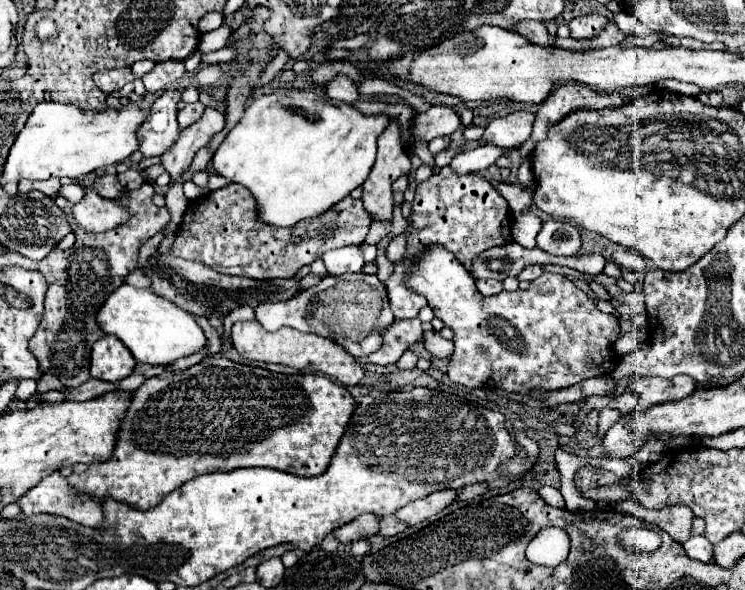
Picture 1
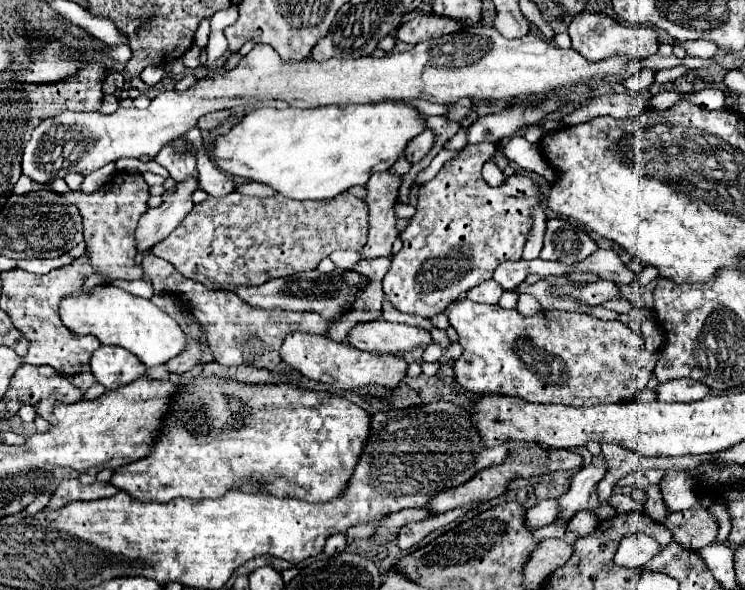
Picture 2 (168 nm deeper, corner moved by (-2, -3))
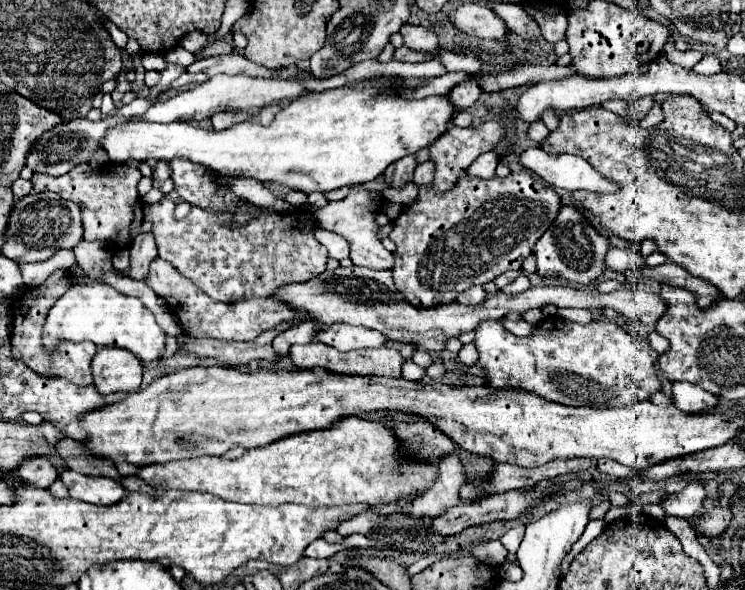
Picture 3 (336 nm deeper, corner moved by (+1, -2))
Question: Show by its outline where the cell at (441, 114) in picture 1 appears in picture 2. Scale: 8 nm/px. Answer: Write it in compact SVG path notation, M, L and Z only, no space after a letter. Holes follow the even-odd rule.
M427 129L423 135L417 135L409 145L407 145L407 149L405 149L405 157L407 157L407 161L413 165L413 163L419 163L427 153L429 153L429 149L433 147L433 143L435 143L435 137L433 137L433 131L431 129Z

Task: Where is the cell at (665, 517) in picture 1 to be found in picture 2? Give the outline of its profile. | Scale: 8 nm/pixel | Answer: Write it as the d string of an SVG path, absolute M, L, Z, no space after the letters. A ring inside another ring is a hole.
M691 507L687 511L675 511L663 523L677 543L687 549L699 549L717 541L719 523L705 507Z

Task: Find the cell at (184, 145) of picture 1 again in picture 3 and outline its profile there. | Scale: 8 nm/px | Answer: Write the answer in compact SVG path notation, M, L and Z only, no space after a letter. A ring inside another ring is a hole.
M140 232L132 246L130 246L130 268L128 268L128 276L134 280L142 280L144 274L148 274L148 262L152 262L152 258L156 258L156 242L154 242L154 234L152 232Z

